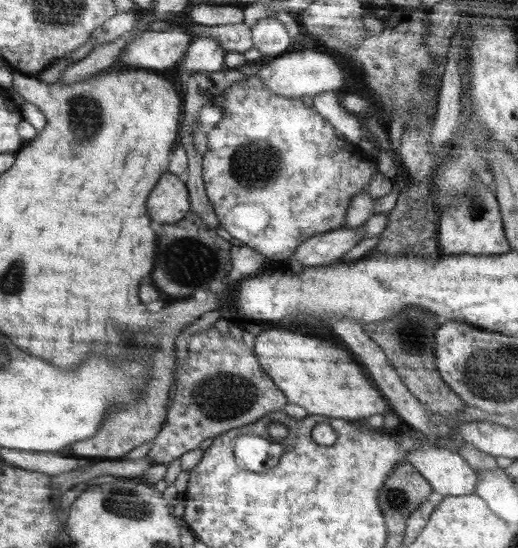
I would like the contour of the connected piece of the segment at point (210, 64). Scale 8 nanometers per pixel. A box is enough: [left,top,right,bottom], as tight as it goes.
[177,38,226,74]

